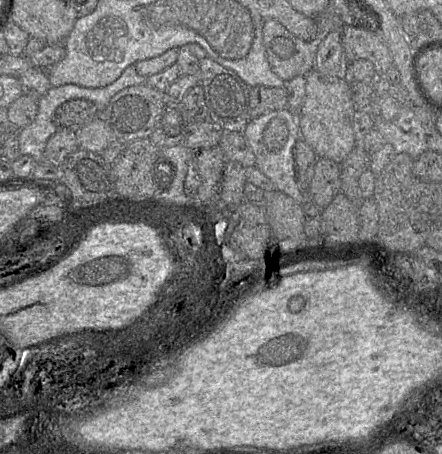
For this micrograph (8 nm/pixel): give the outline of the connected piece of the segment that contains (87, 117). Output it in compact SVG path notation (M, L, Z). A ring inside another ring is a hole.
M73 99L60 105L54 112L58 129L80 129L99 115L96 106L85 99Z

